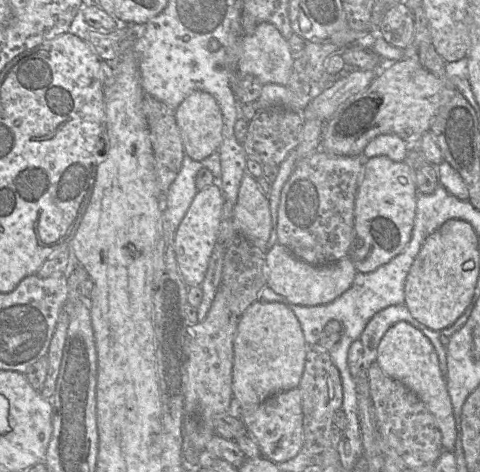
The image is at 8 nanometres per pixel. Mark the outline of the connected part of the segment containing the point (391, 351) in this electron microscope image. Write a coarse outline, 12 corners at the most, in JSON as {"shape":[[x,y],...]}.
{"shape":[[405,321],[381,338],[376,362],[433,415],[444,450],[456,424],[429,339]]}

